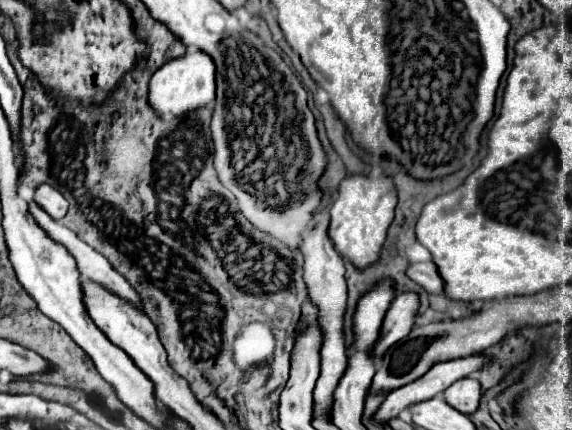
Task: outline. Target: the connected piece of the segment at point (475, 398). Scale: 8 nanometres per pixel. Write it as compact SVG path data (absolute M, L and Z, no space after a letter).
M462 378L458 382L454 382L450 388L444 390L446 402L460 410L462 414L472 414L478 408L482 390L480 390L480 382L476 378Z

